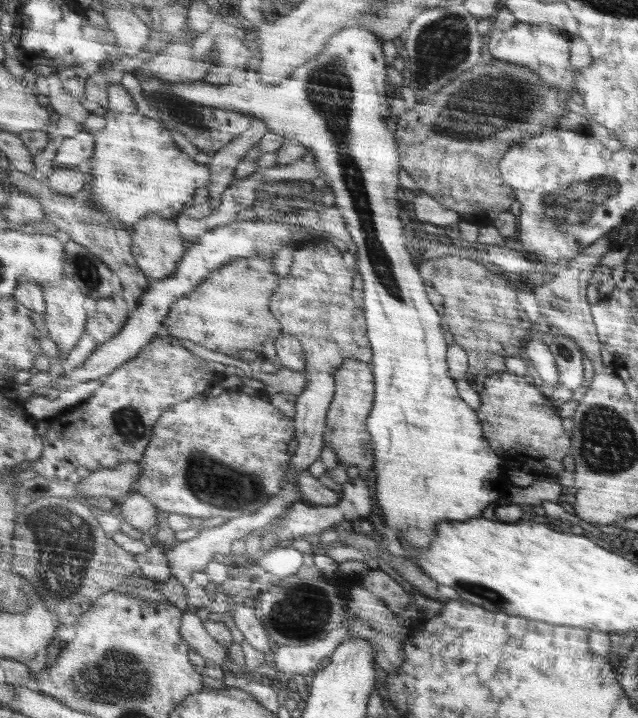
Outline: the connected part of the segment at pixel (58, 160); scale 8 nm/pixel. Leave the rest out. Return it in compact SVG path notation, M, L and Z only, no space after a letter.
M88 129L74 137L66 137L54 159L55 171L60 167L86 167L95 155L95 136Z

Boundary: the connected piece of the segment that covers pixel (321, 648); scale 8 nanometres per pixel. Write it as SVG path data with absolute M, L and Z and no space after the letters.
M348 627L335 628L308 645L298 647L288 645L273 645L272 665L280 672L292 675L308 674L318 670L320 662L330 656L334 649L344 640L348 639Z

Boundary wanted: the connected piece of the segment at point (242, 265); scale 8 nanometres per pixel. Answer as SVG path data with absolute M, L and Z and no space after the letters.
M238 257L227 262L225 265L222 265L220 268L212 270L200 284L194 287L194 290L192 290L191 293L184 295L184 297L180 297L180 299L176 299L176 301L170 305L170 312L168 313L166 321L168 335L178 339L190 340L191 343L200 345L210 351L222 353L237 359L239 359L239 352L246 351L255 352L258 357L264 357L261 352L264 341L272 338L276 341L282 336L282 328L280 327L280 324L278 324L278 319L275 318L270 309L271 296L272 294L275 294L275 291L279 288L281 282L281 280L278 280L279 277L274 274L274 266L272 266L272 263L274 263L272 262L272 257Z

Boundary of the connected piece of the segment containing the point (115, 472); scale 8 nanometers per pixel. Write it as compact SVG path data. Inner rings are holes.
M136 462L125 463L114 469L94 471L89 477L77 479L82 499L86 496L111 497L123 501L134 491L134 483L142 475L141 465Z

